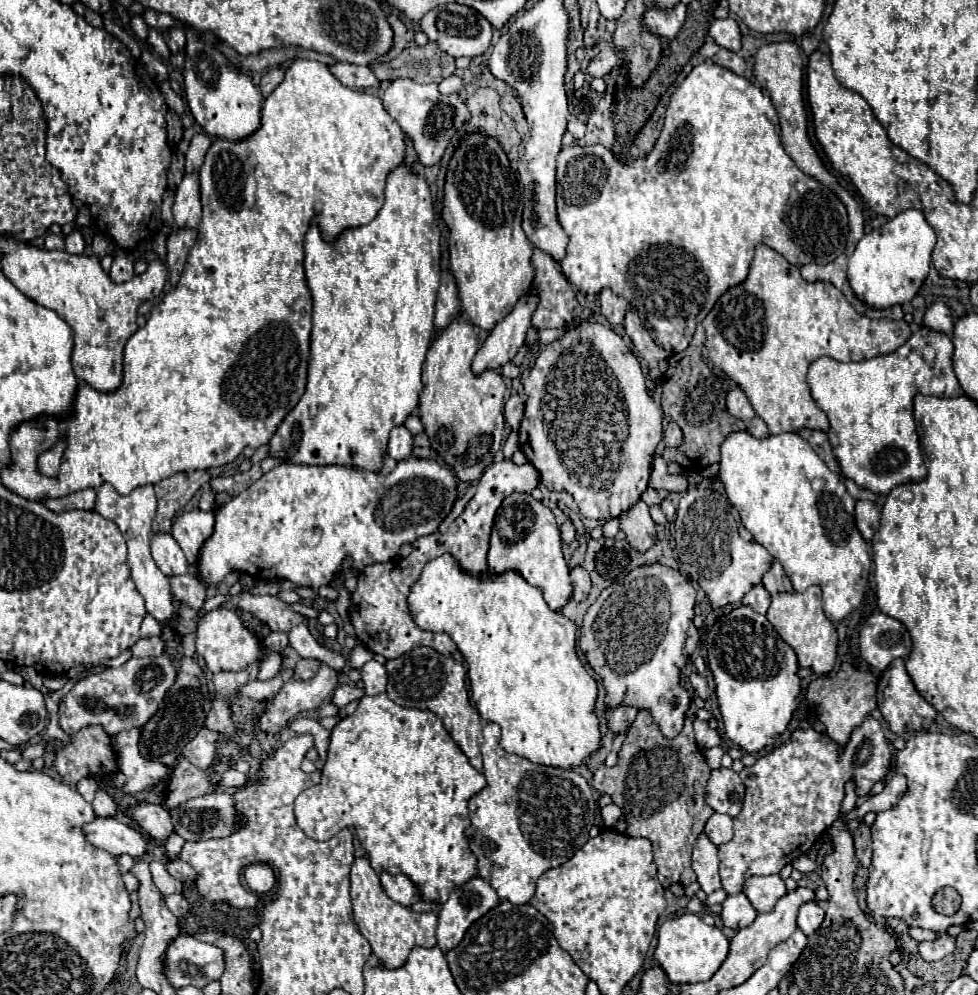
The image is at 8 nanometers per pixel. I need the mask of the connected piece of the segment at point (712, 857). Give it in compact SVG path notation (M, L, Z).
M705 833L699 835L693 847L693 871L697 873L697 881L707 895L721 889L717 847L707 839Z

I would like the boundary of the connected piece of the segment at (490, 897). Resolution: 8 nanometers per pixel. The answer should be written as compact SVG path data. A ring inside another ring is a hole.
M475 875L461 887L455 887L439 911L437 945L441 947L441 951L447 953L451 947L455 947L455 943L463 939L467 927L497 903L497 891L479 875Z

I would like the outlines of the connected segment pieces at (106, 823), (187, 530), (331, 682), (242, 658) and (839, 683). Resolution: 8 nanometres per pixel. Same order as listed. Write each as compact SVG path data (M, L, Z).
M95 817L91 823L83 825L83 833L91 845L111 855L127 853L131 857L143 857L147 851L147 843L141 833L115 817Z
M191 509L187 513L181 513L173 521L171 535L179 543L179 547L183 549L191 567L195 567L199 547L203 545L207 535L211 535L213 525L215 525L213 513L203 513L201 509Z
M319 661L319 669L315 673L313 679L307 679L307 681L299 681L295 677L291 677L289 681L283 683L283 687L279 689L279 693L273 697L273 699L267 699L265 701L265 707L263 707L263 713L259 715L257 719L257 733L261 731L281 731L285 729L295 715L299 715L303 709L315 709L321 705L321 701L325 697L329 697L329 693L337 687L339 683L339 671L331 669L327 663Z
M217 607L217 609L205 613L199 619L195 647L197 647L197 653L205 659L207 667L213 673L217 673L217 671L237 671L237 669L243 669L249 663L257 661L259 651L261 651L259 639L241 623L241 619L237 617L235 609L229 609L229 607Z
M843 663L833 677L821 675L815 681L811 681L805 699L809 701L811 709L817 711L819 721L827 729L827 735L839 745L839 749L843 749L855 727L859 727L863 719L877 707L875 693L877 693L877 677L873 673L863 673L849 663Z

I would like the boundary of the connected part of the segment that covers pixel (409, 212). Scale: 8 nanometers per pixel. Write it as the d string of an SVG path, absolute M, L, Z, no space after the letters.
M399 165L387 175L385 185L385 203L377 217L361 227L345 229L335 241L325 241L321 237L321 229L311 223L309 233L305 235L305 275L311 289L312 305L312 331L311 331L311 357L309 357L309 377L307 377L307 391L299 399L299 403L293 407L293 411L281 421L279 429L271 437L271 455L277 459L289 459L289 463L305 463L305 465L355 465L369 471L381 469L381 459L385 455L389 431L397 425L403 425L409 413L419 403L419 393L423 389L421 381L421 367L425 361L425 353L433 339L433 311L435 311L435 299L439 289L441 276L441 251L439 251L439 239L441 231L435 219L433 209L433 197L429 191L429 183L409 165Z

